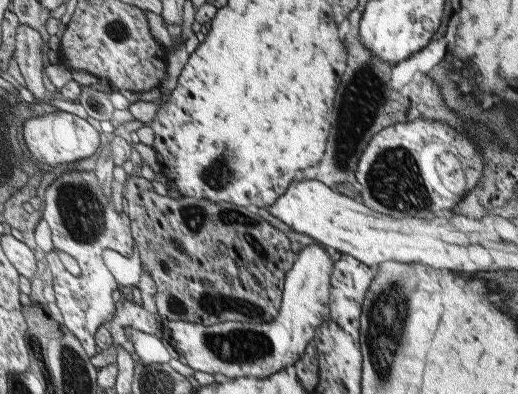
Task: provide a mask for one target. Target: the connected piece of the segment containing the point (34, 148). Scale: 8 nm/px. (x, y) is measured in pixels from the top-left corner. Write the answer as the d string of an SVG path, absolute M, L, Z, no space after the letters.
M57 109L49 114L28 118L23 126L25 144L32 157L53 168L72 165L74 161L92 157L100 147L100 139L102 139L100 133L99 127L89 118L83 119L74 113Z

